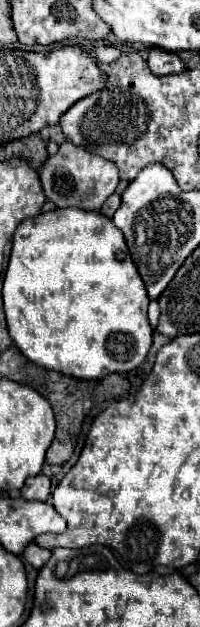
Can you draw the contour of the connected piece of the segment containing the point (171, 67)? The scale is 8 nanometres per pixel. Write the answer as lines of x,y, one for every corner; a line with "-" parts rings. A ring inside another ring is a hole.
152,49
148,57
148,67
154,75
174,75
184,71
184,63
176,53
168,53
164,49

